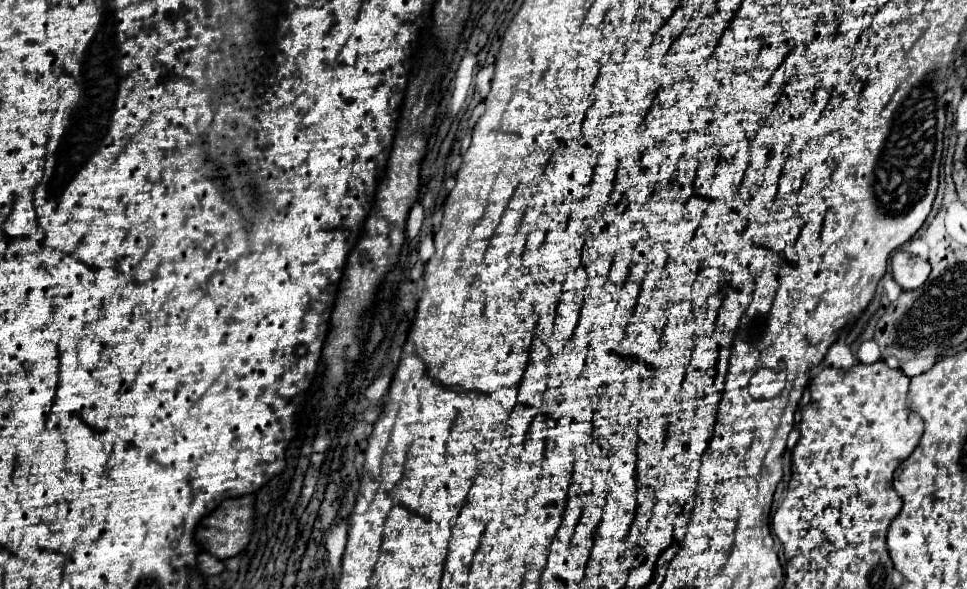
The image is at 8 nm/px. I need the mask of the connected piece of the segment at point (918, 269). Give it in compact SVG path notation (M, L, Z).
M897 251L891 257L891 271L893 271L893 279L901 285L901 289L909 291L921 287L927 281L931 273L931 265L917 255L911 255L907 251Z

